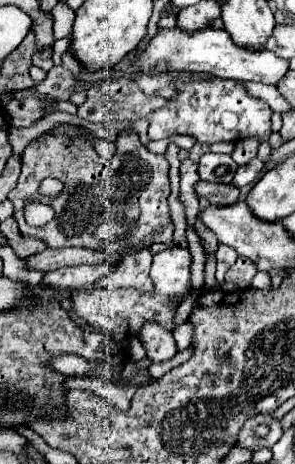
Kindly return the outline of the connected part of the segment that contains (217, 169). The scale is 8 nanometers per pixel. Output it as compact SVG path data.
M204 153L198 163L198 175L202 181L210 183L230 183L238 165L234 163L232 155L216 155Z

